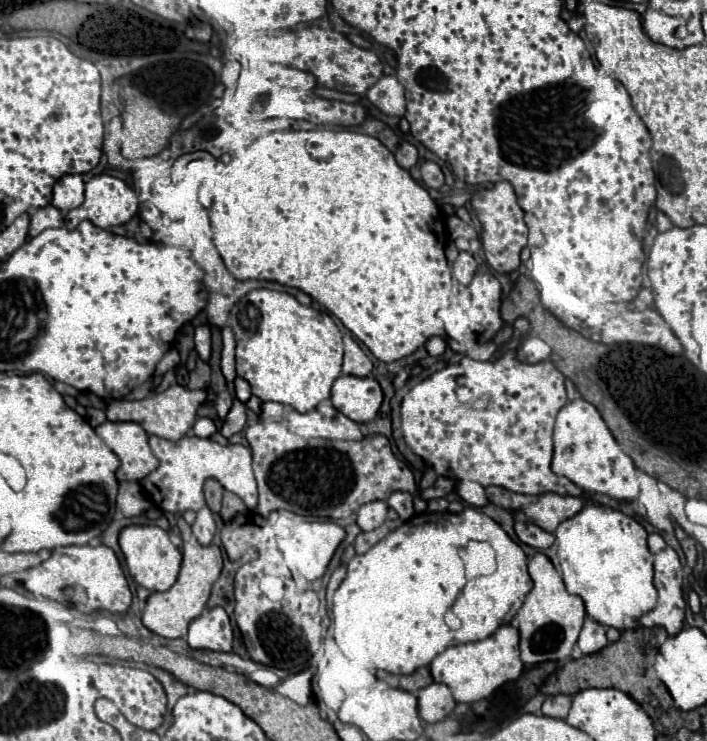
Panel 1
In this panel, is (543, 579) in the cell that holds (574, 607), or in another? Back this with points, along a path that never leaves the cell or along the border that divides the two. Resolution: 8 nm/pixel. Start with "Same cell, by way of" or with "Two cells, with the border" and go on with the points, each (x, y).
Same cell, by way of (555, 606)

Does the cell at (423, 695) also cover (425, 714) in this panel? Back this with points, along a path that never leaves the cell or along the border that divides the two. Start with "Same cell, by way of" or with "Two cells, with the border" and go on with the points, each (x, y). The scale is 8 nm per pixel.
Same cell, by way of (425, 705)

